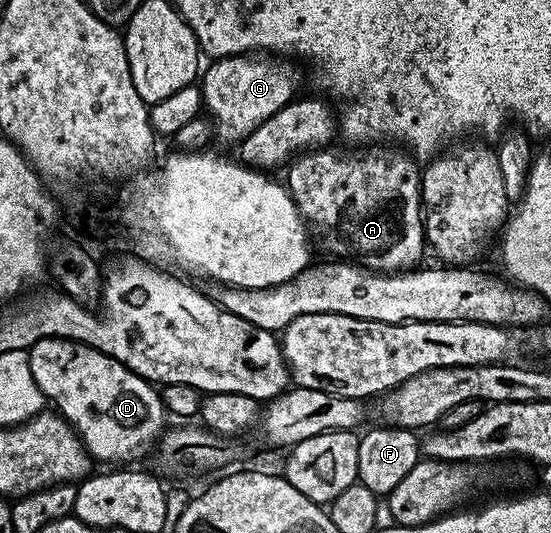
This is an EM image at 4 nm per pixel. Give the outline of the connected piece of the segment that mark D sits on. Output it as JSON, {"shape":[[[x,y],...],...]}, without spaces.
{"shape":[[[44,337],[27,352],[39,391],[81,436],[90,457],[98,462],[137,463],[152,449],[154,452],[167,429],[165,404],[154,382],[135,375],[119,359],[65,337]]]}

